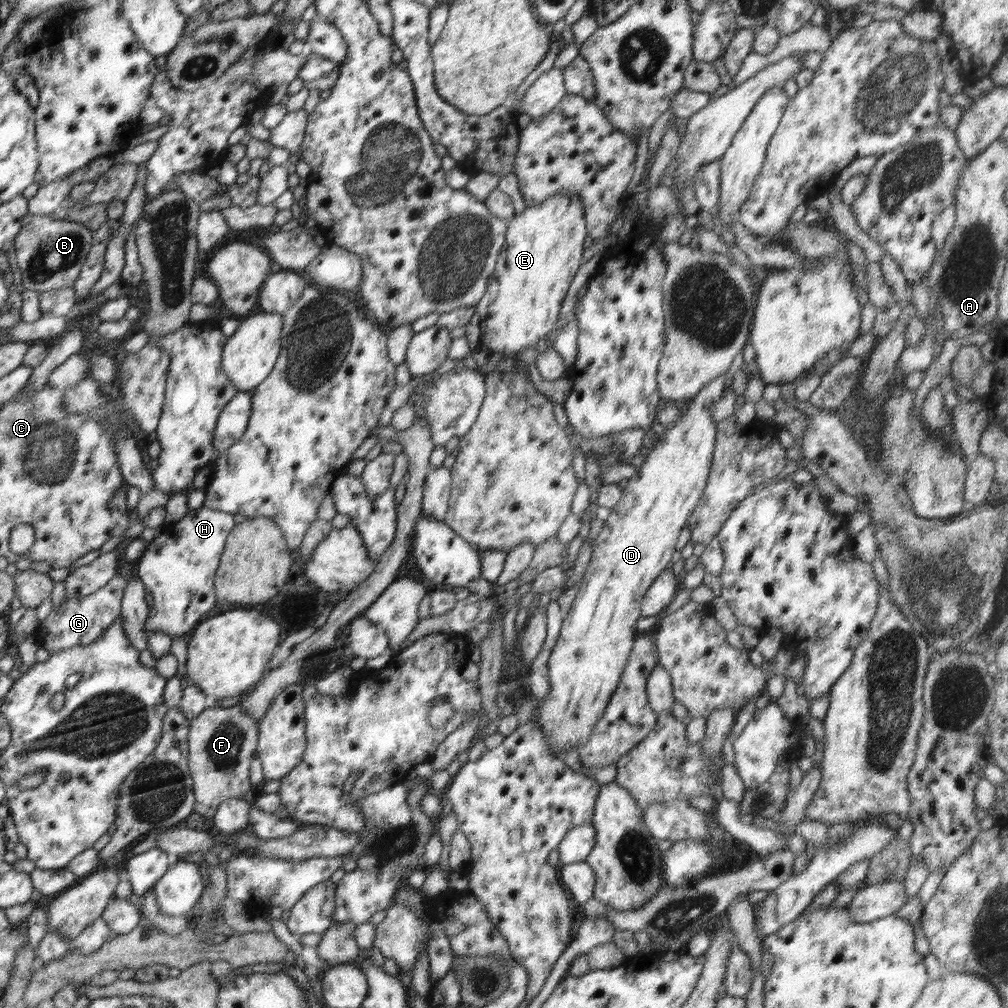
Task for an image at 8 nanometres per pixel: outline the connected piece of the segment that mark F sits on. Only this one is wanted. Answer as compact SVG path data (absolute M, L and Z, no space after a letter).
M214 705L191 720L187 738L187 765L193 780L195 817L204 817L208 823L218 806L230 798L244 798L252 789L249 770L257 750L259 725L257 720L238 705Z

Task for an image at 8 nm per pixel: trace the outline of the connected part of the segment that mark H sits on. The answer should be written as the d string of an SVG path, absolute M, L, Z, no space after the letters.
M210 508L190 509L180 520L172 525L164 526L158 538L150 541L144 555L138 562L139 578L147 591L152 594L152 606L149 607L149 617L145 627L147 636L150 632L162 631L173 639L175 636L188 637L188 632L194 630L203 620L202 616L216 604L214 580L223 554L228 534L237 526L234 515Z

